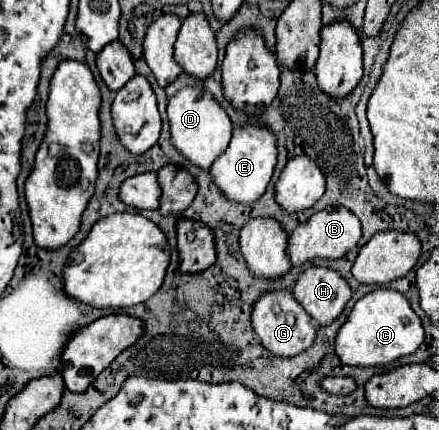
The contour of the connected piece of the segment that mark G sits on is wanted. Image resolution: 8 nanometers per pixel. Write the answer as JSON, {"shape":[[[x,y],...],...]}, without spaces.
{"shape":[[[272,290],[260,294],[252,306],[252,328],[262,340],[262,346],[276,356],[296,356],[308,350],[316,338],[316,324],[296,302],[292,290]]]}

